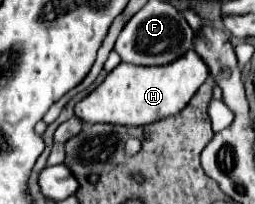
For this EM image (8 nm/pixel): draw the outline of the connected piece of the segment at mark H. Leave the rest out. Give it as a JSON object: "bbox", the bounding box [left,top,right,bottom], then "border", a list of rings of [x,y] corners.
{"bbox":[76,50,208,126],"border":[[[194,50],[166,66],[118,64],[96,90],[76,104],[76,116],[84,122],[108,122],[120,126],[144,126],[158,122],[178,114],[208,76],[208,66]]]}

